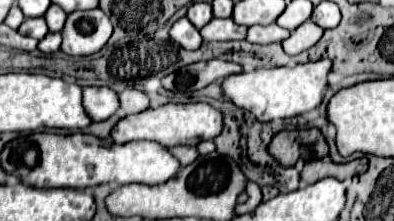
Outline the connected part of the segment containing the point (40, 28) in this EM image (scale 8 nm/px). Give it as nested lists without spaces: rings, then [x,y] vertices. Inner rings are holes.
[[[36,17],[36,19],[24,19],[24,23],[18,27],[18,31],[22,35],[28,35],[28,37],[34,37],[40,41],[48,33],[48,27],[46,27],[44,17]]]

